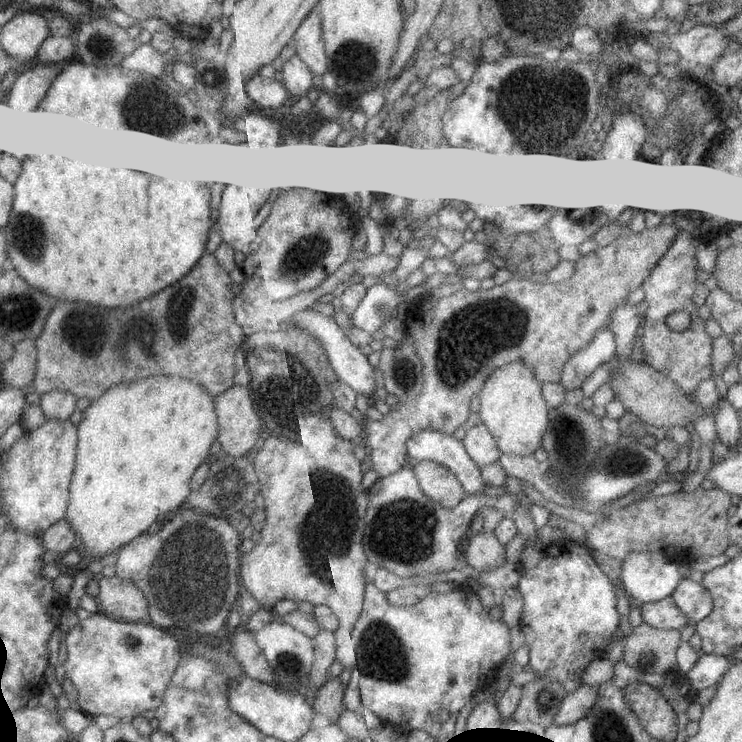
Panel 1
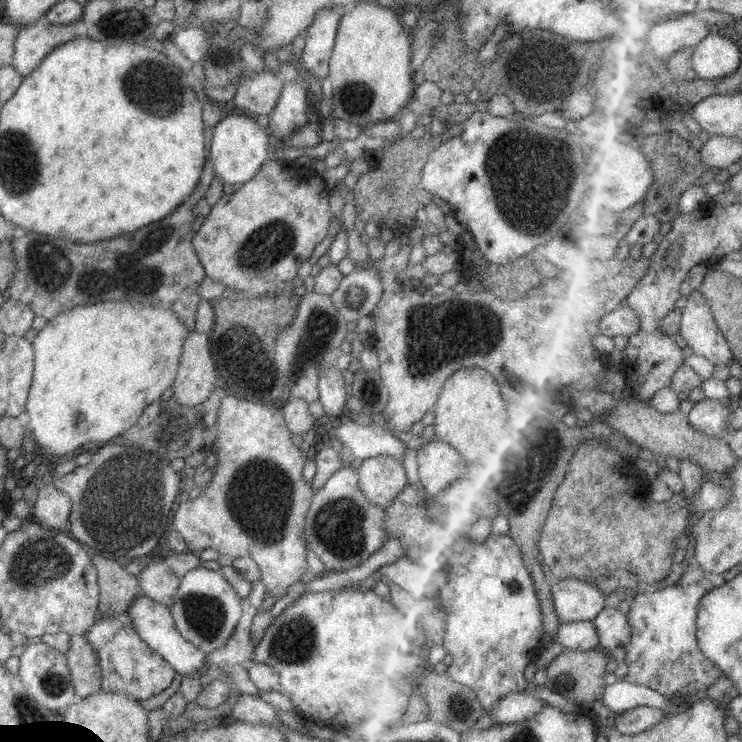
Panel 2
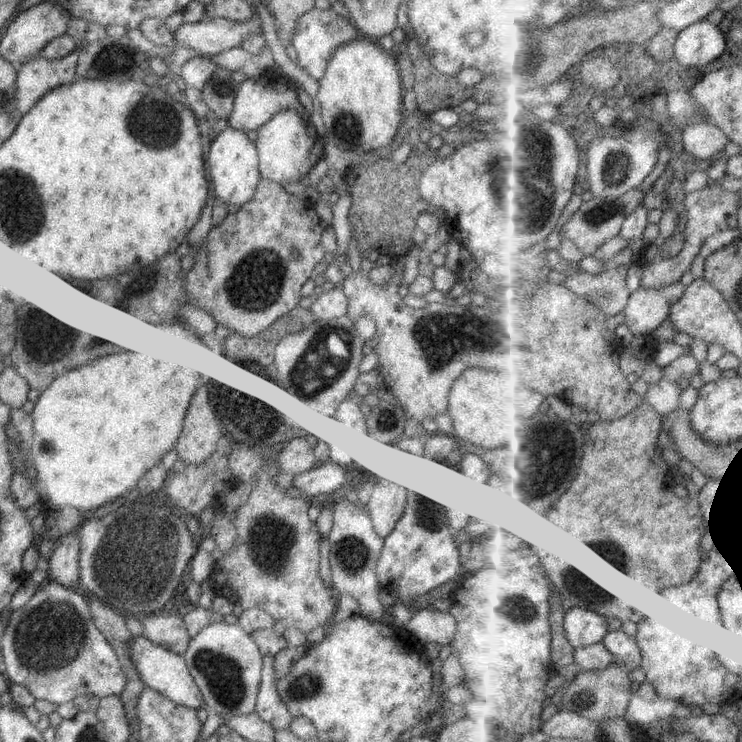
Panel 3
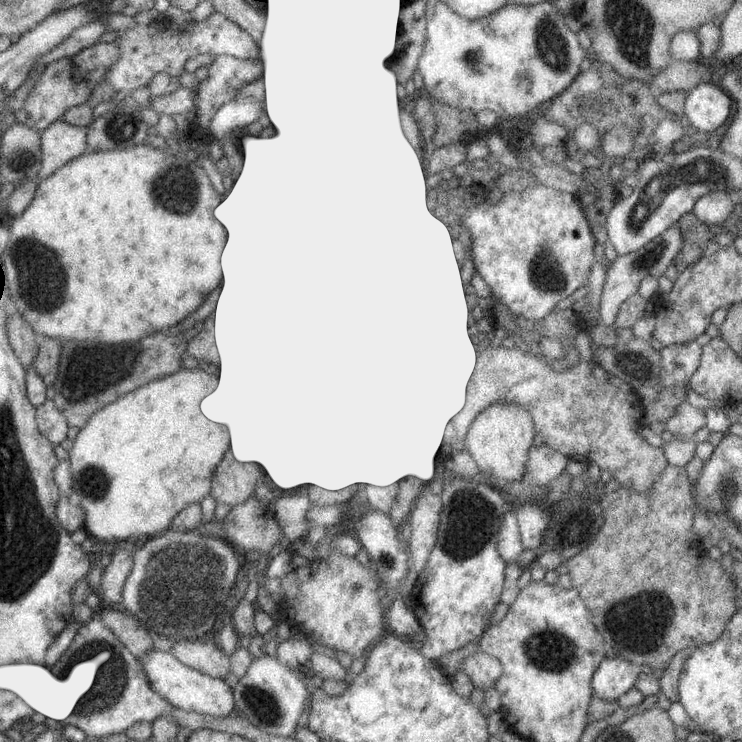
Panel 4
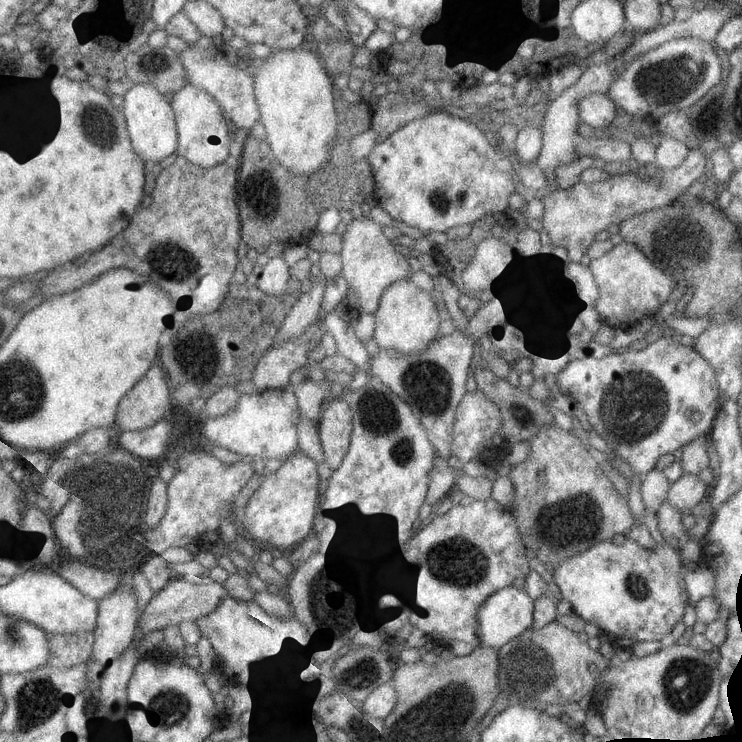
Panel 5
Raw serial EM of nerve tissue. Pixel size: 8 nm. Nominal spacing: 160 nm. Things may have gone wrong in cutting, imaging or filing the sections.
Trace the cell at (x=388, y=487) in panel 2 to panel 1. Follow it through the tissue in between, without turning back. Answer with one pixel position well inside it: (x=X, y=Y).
(x=435, y=481)

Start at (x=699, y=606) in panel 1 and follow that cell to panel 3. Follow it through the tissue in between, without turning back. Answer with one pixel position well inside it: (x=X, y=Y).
(x=624, y=649)

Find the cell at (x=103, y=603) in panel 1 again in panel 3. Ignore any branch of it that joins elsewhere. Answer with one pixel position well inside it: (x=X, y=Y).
(x=63, y=563)

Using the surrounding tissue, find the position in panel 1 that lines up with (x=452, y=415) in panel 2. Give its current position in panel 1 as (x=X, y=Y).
(x=496, y=404)

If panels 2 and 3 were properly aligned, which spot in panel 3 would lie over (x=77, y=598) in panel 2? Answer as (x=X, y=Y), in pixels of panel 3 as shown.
(x=96, y=663)

